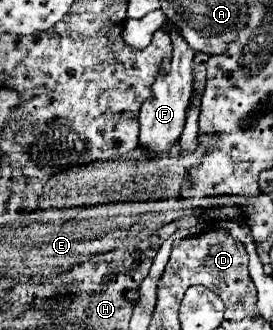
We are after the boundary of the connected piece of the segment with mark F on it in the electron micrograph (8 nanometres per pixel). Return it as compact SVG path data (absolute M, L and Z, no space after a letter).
M171 28L169 30L171 42L173 42L173 54L171 54L171 68L169 72L161 70L155 78L155 82L151 84L151 98L143 102L141 106L141 114L139 114L139 124L141 124L141 132L139 132L139 144L149 148L149 154L159 154L159 152L167 152L167 148L181 136L183 126L185 126L185 116L187 116L187 108L191 102L191 94L193 94L193 48L183 40L183 36L179 34L179 30Z

